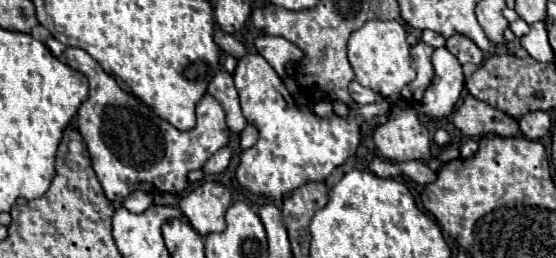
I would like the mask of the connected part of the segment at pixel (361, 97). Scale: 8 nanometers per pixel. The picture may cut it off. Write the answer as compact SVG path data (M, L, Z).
M351 81L351 83L349 83L349 95L351 95L351 99L353 99L355 103L359 103L359 105L369 105L369 103L373 103L373 101L377 99L377 95L375 95L371 89L361 87L357 81Z

